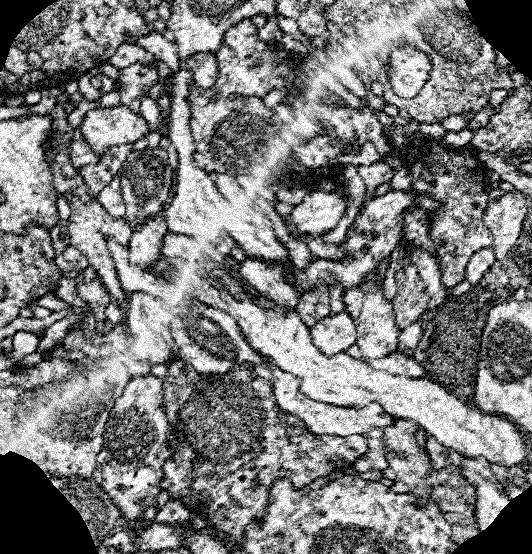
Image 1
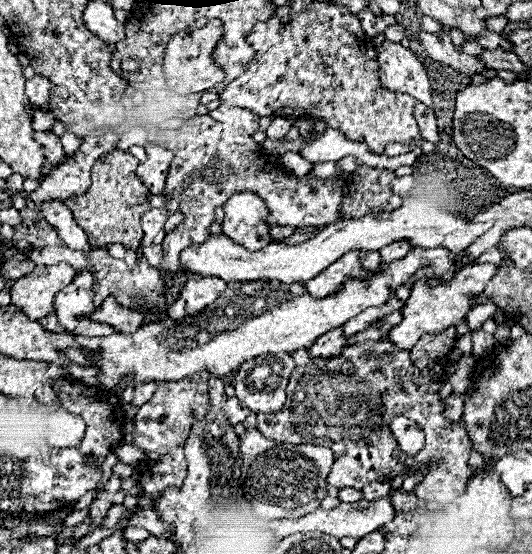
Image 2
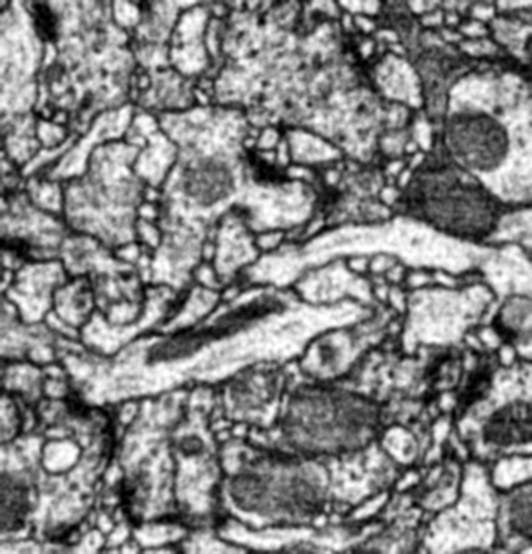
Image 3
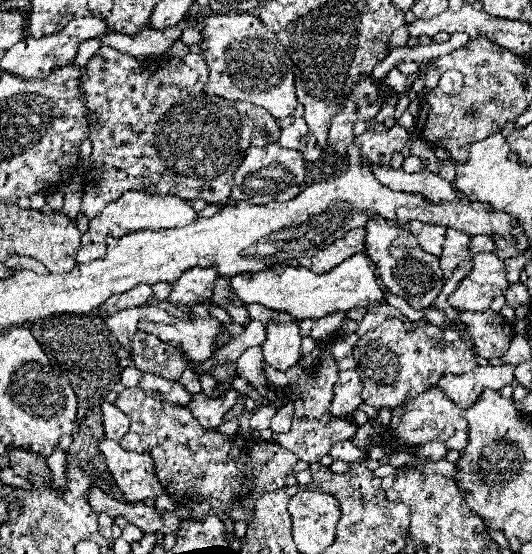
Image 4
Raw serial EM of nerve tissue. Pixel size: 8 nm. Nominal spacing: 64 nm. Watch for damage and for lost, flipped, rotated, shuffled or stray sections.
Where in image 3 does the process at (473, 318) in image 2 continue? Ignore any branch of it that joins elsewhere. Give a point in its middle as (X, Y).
(508, 271)

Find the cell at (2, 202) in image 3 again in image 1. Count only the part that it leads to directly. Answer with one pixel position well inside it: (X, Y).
(126, 54)

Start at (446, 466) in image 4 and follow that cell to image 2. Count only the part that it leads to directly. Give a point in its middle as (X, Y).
(37, 90)

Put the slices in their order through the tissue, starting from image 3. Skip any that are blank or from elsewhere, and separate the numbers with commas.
3, 2, 4, 1

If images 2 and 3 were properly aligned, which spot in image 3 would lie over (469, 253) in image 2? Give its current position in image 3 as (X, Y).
(461, 274)

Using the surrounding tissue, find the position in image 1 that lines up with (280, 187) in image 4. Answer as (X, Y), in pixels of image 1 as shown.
(198, 321)

